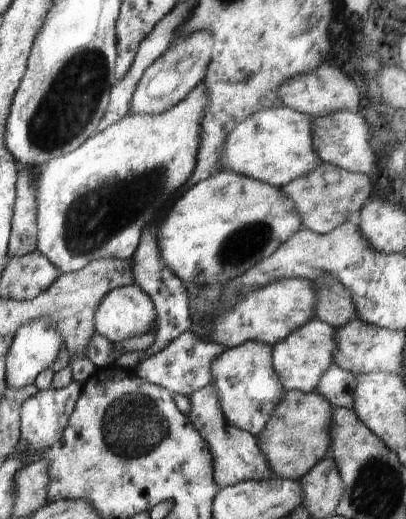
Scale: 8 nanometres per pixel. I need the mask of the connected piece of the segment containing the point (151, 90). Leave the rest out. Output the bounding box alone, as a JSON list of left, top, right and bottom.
[130,31,214,115]

